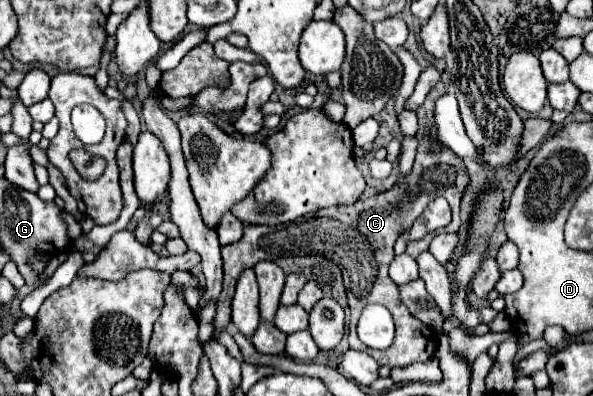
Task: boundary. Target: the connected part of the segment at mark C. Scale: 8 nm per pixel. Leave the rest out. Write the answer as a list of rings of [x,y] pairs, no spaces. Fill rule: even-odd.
[[[433,88],[425,102],[415,110],[419,118],[419,130],[417,130],[417,156],[413,162],[411,172],[405,176],[403,182],[395,184],[387,192],[379,192],[369,198],[361,198],[351,206],[337,206],[337,208],[325,208],[313,214],[305,214],[289,224],[279,226],[247,226],[245,236],[237,244],[229,244],[221,248],[223,260],[225,260],[225,280],[223,280],[223,292],[217,302],[217,316],[215,316],[215,328],[225,328],[231,322],[231,300],[235,294],[235,284],[243,270],[255,266],[259,260],[277,260],[283,256],[307,256],[307,254],[325,254],[325,258],[333,260],[341,272],[345,282],[345,292],[351,308],[351,326],[349,326],[349,346],[353,350],[361,350],[361,342],[355,334],[355,324],[359,320],[361,310],[371,304],[379,302],[383,304],[395,318],[397,324],[397,336],[389,350],[371,350],[369,354],[381,364],[381,366],[409,366],[415,362],[427,362],[433,358],[439,342],[439,334],[421,324],[417,318],[409,316],[409,310],[397,300],[397,284],[389,278],[387,270],[395,256],[393,246],[395,240],[413,224],[413,220],[419,218],[419,214],[425,210],[429,200],[443,196],[451,204],[453,210],[453,222],[447,226],[429,233],[423,240],[413,242],[407,246],[407,254],[417,258],[421,252],[429,248],[429,242],[437,234],[457,234],[460,229],[460,204],[463,192],[467,184],[471,182],[467,168],[463,166],[463,160],[453,154],[449,146],[445,146],[437,136],[437,124],[435,124],[435,100],[441,96],[437,88]],[[433,146],[439,146],[439,152],[433,152]]]

